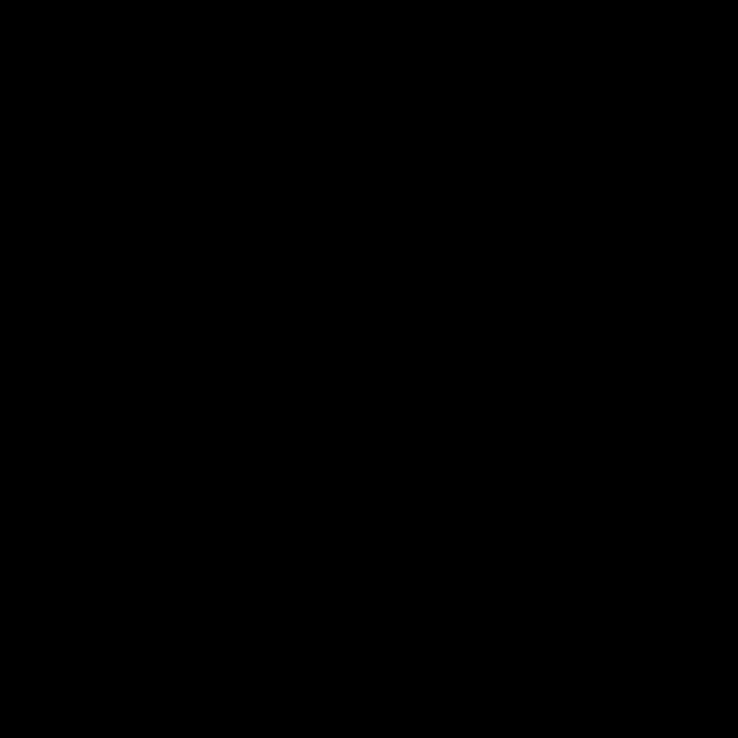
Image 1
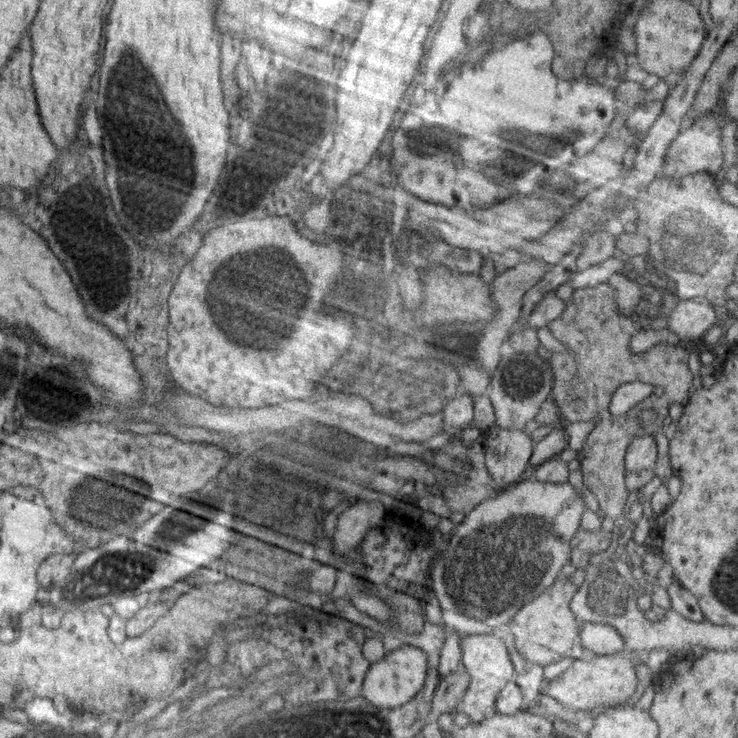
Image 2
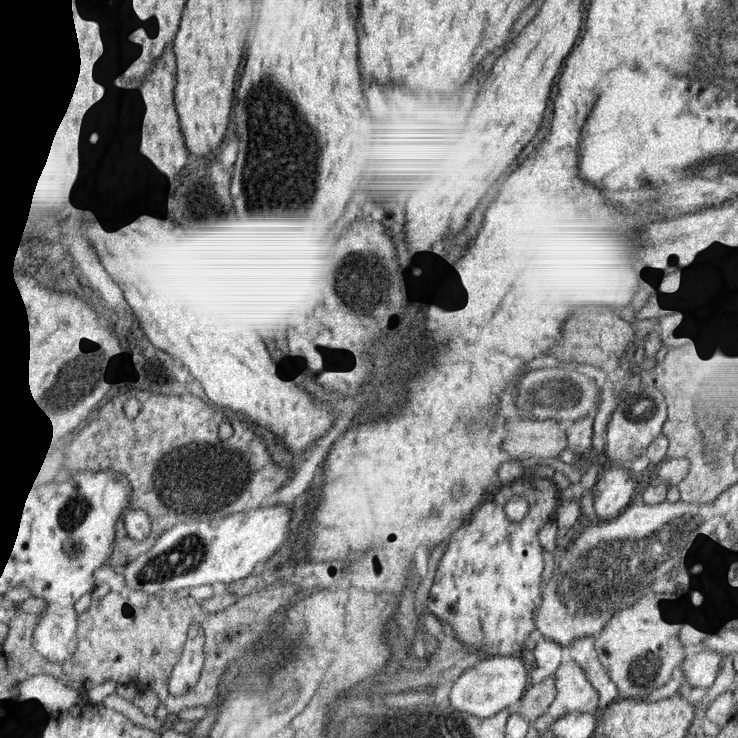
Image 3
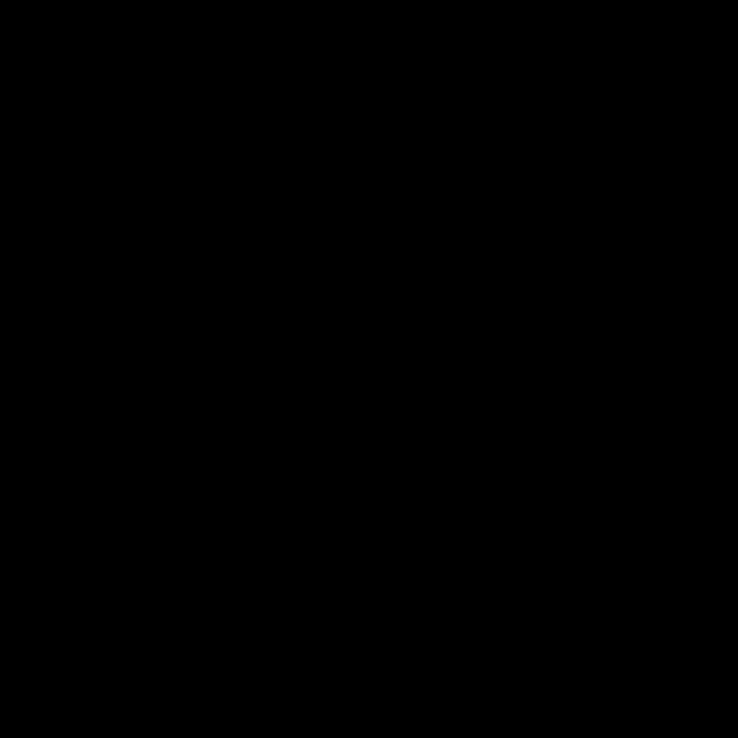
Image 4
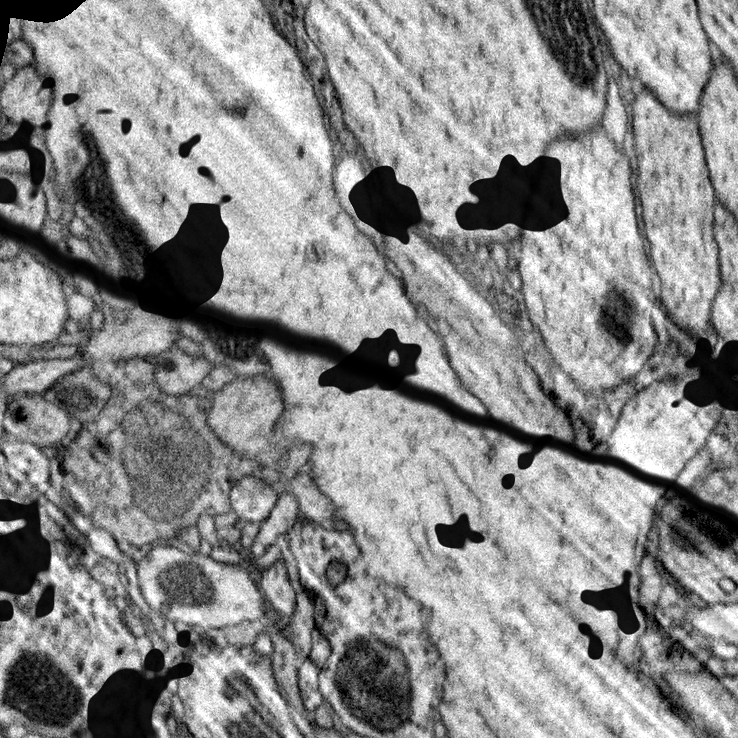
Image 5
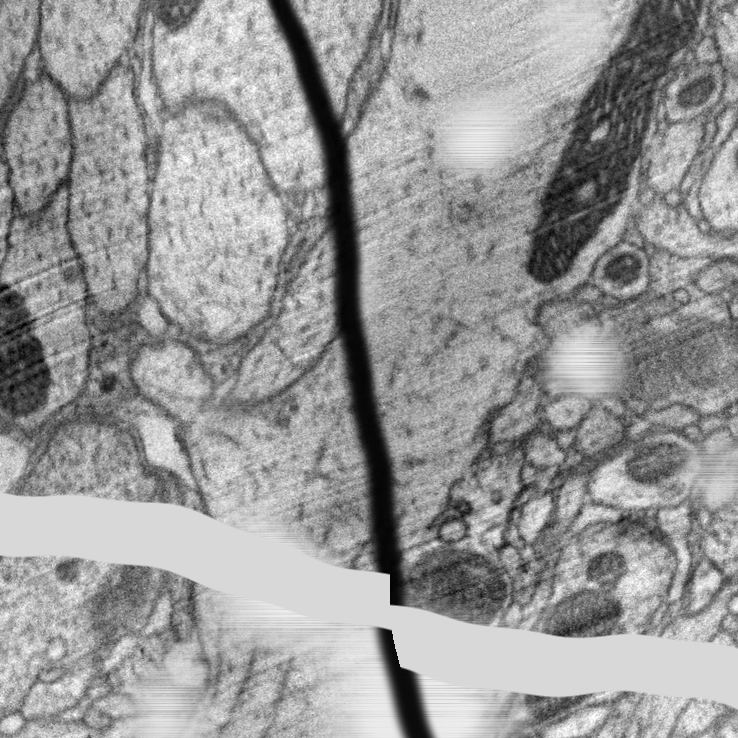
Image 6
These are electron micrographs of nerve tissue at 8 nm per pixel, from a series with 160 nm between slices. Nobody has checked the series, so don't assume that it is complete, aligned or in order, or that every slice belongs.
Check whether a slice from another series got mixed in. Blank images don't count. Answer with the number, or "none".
none

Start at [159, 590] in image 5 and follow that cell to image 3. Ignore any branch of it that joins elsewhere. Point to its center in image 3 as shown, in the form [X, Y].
[613, 563]

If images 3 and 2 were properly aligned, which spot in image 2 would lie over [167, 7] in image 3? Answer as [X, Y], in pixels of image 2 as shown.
[22, 36]

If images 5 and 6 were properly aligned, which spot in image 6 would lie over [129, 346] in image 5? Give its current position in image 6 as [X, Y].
[648, 243]

